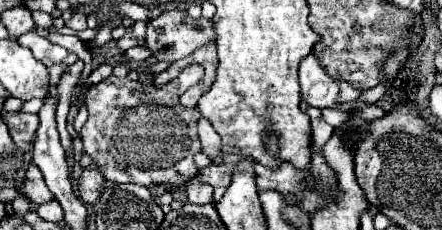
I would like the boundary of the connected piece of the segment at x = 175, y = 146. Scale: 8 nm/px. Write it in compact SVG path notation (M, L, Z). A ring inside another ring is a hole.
M201 65L185 67L179 77L171 79L165 87L143 85L129 77L115 77L89 87L85 93L85 105L89 119L81 129L83 149L99 161L103 177L115 183L135 183L151 187L155 183L179 185L195 175L199 169L193 155L201 151L197 121L199 109L185 109L179 97L201 79ZM143 89L143 93L137 93Z

